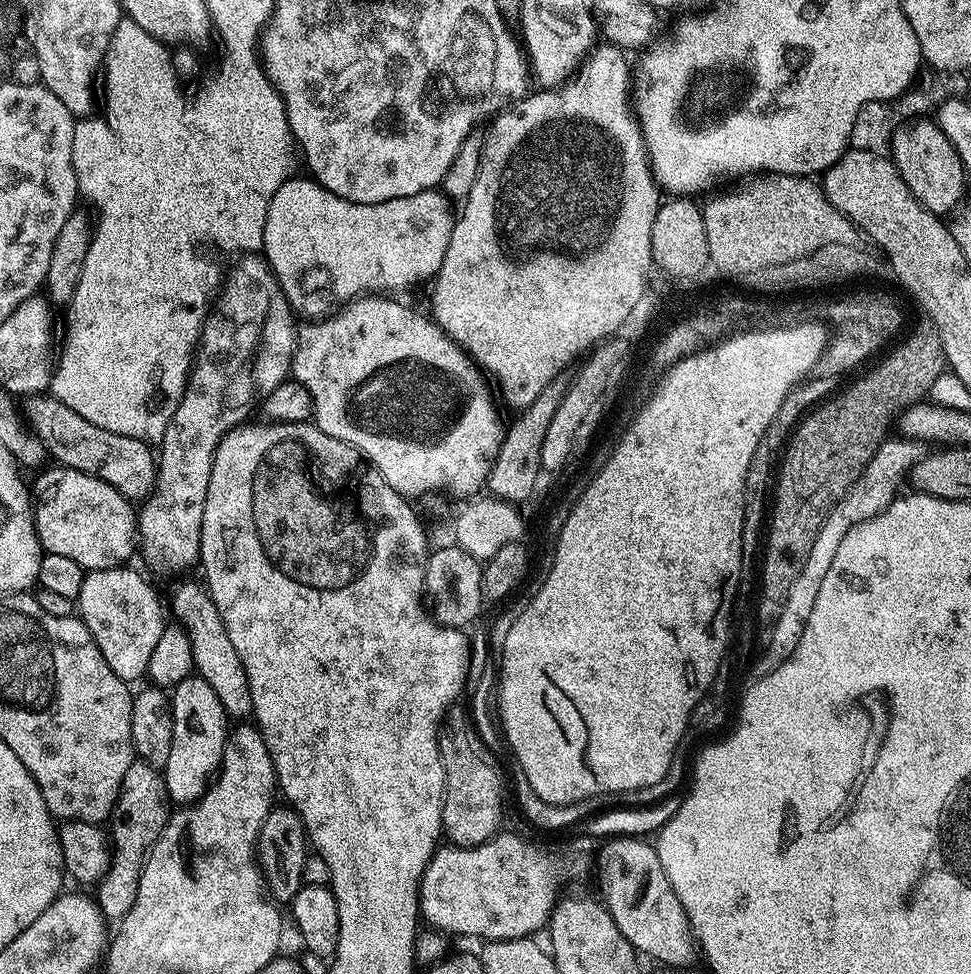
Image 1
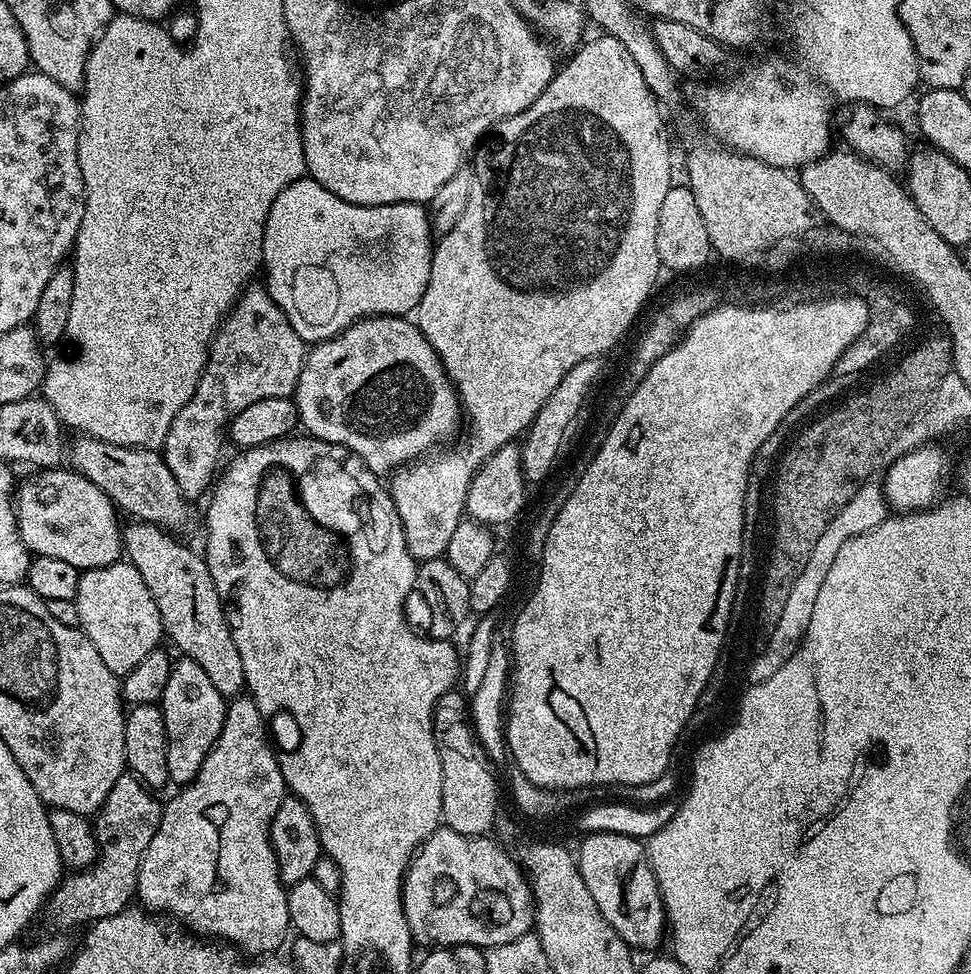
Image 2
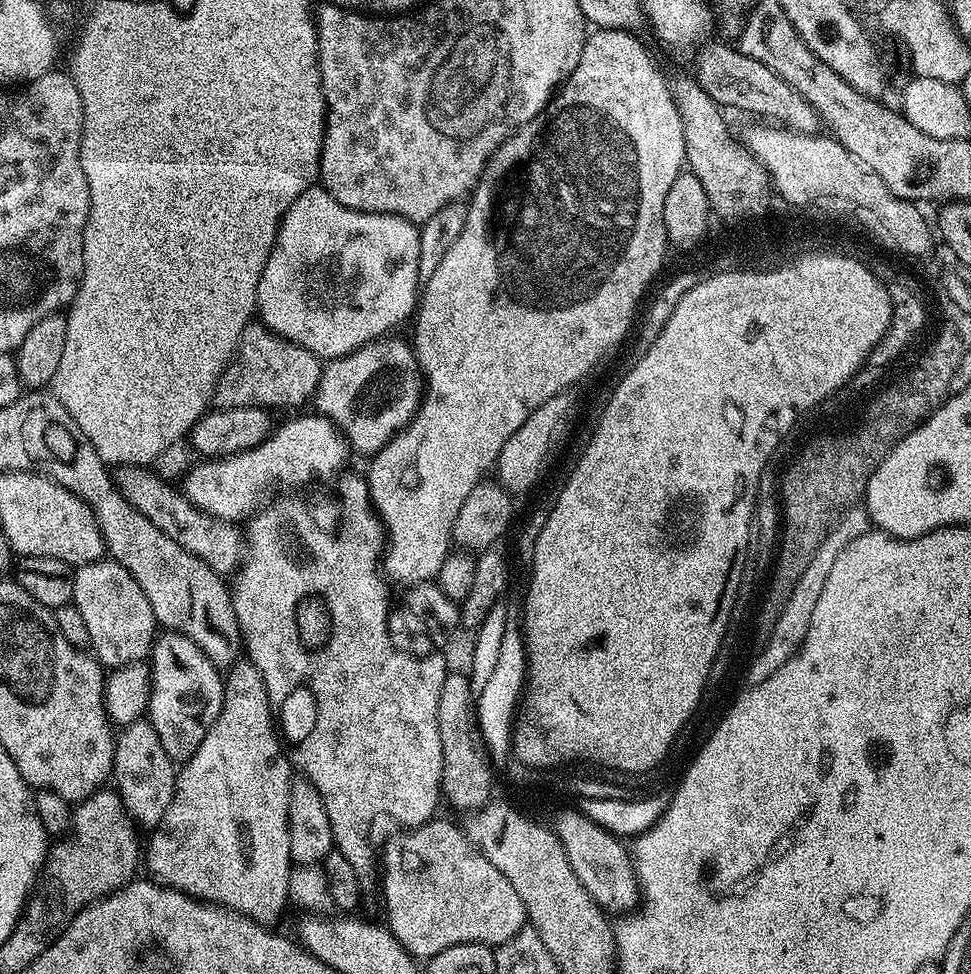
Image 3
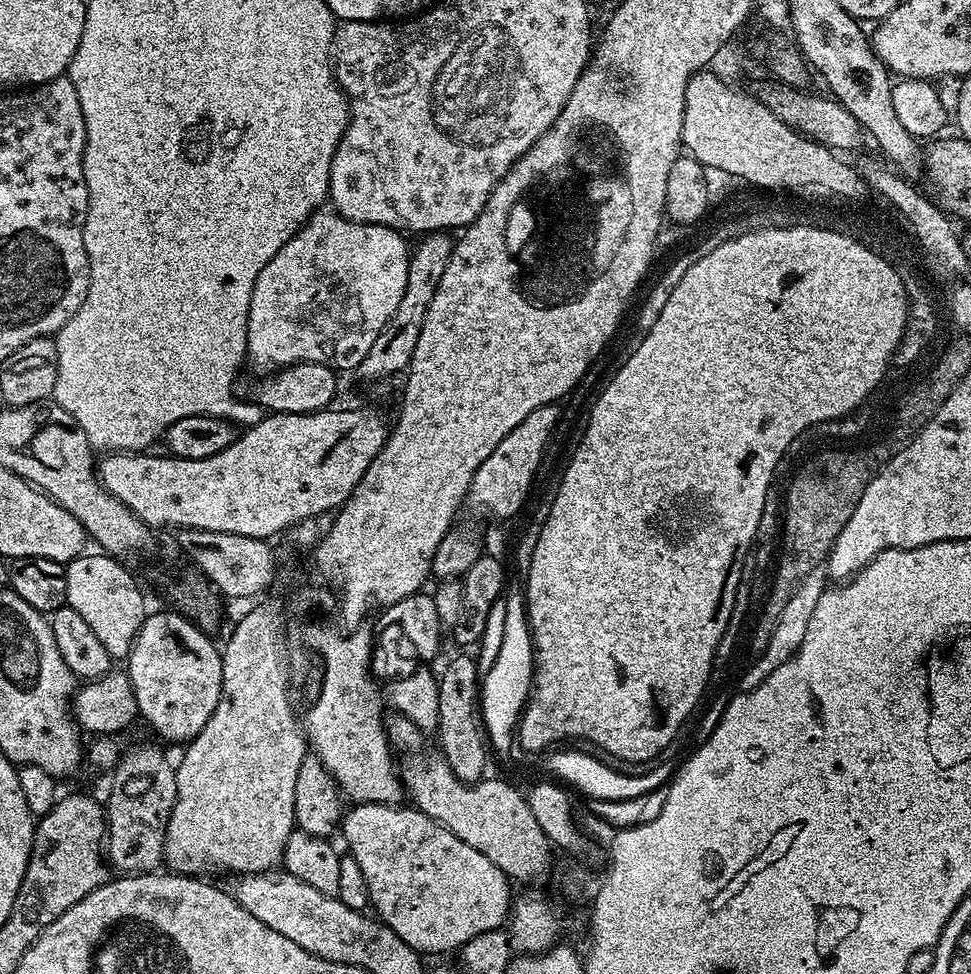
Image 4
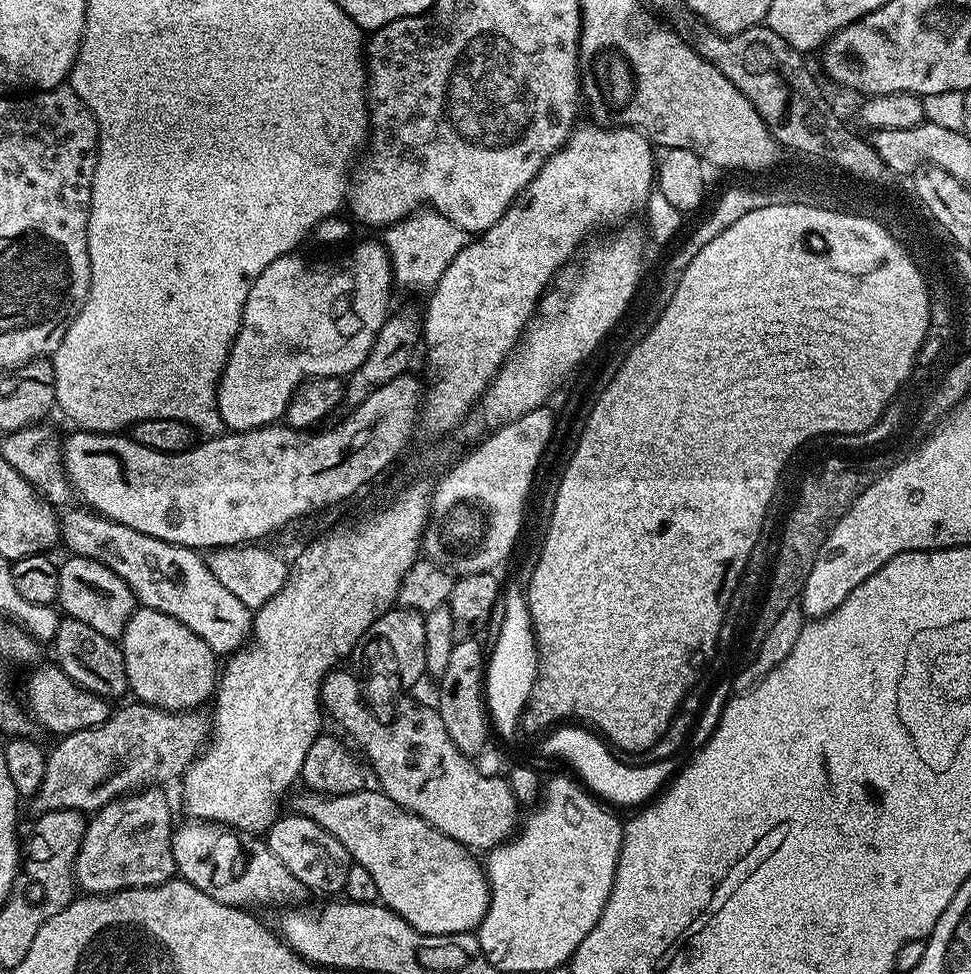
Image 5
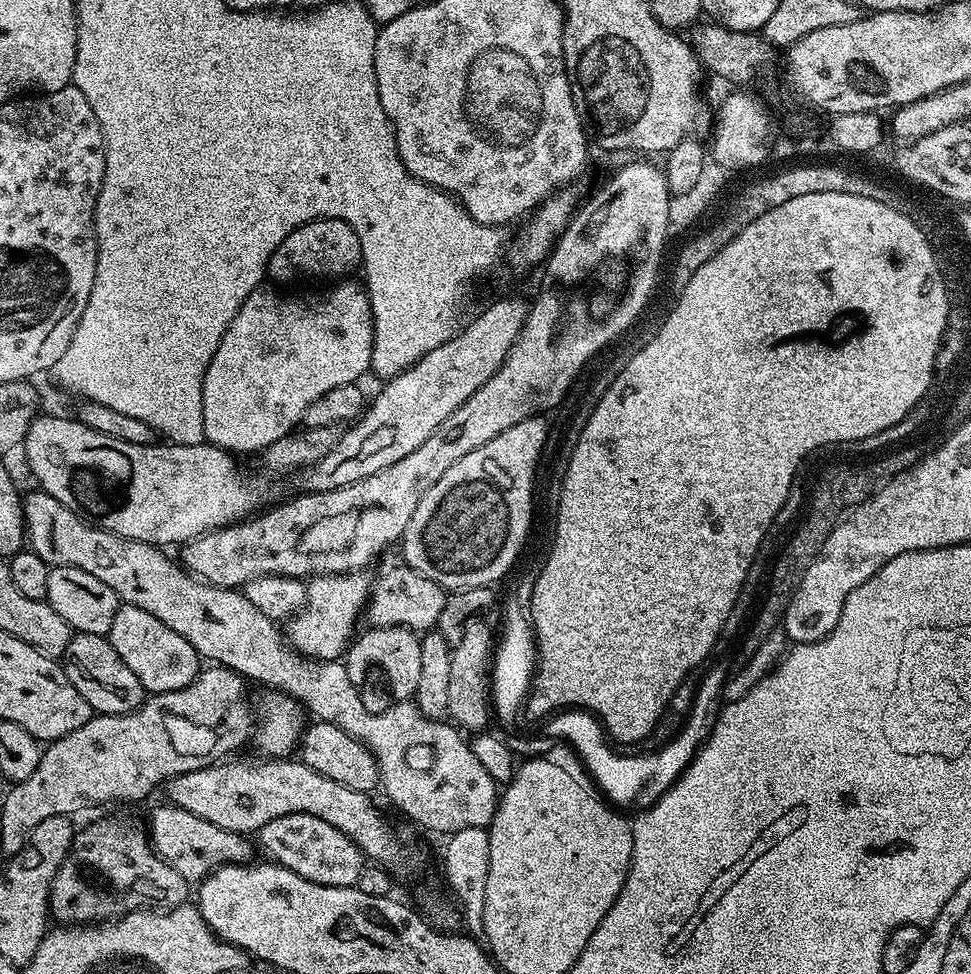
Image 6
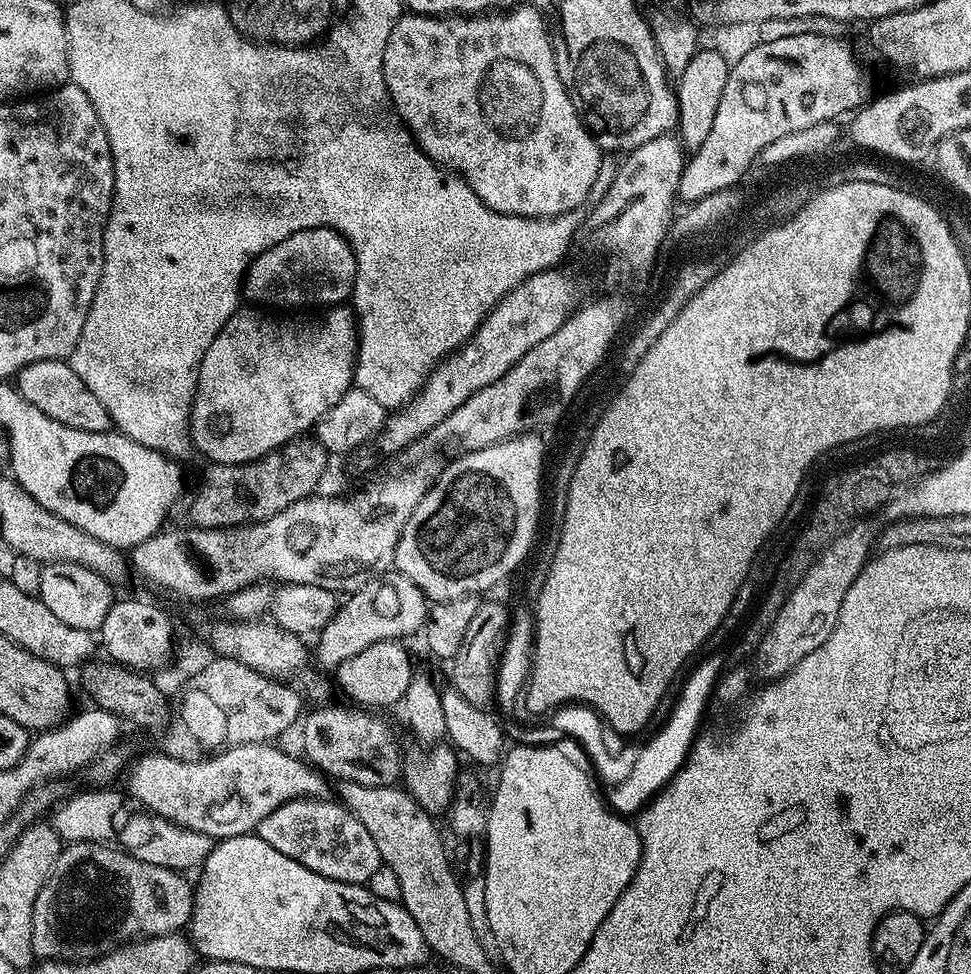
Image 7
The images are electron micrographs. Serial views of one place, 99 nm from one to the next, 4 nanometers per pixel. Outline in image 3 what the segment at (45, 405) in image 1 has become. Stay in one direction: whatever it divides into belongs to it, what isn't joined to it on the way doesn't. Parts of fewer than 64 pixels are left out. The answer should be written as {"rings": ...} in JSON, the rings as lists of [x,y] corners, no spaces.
{"rings":[[[148,466],[117,467],[114,472],[116,488],[124,495],[126,502],[134,506],[134,510],[146,514],[146,518],[150,518],[150,522],[154,522],[162,534],[166,534],[173,542],[178,542],[182,550],[202,558],[202,562],[206,562],[206,566],[210,566],[210,570],[218,575],[231,577],[244,562],[245,533],[241,529],[239,532],[235,523],[198,510],[198,506],[189,502],[177,485],[175,488],[174,485],[167,484],[158,473],[152,471],[156,470]]]}

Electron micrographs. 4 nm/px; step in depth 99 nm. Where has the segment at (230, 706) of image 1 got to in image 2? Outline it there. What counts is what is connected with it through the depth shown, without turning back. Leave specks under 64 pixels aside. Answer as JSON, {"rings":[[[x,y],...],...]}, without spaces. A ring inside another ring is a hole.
{"rings":[[[128,522],[123,525],[124,552],[127,563],[142,574],[146,590],[158,606],[164,636],[176,643],[176,648],[187,659],[198,662],[206,670],[214,690],[225,698],[235,698],[245,691],[242,657],[234,646],[228,613],[220,601],[214,578],[206,566],[203,555],[183,544],[171,531],[156,524]],[[176,539],[176,540],[175,540]]]}

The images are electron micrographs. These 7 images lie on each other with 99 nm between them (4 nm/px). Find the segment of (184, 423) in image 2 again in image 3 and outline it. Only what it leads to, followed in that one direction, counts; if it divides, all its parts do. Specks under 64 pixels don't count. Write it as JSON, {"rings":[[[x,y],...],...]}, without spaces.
{"rings":[[[253,322],[244,331],[240,347],[236,349],[228,369],[220,375],[220,380],[216,384],[214,404],[217,408],[259,406],[269,410],[300,410],[307,400],[309,403],[315,397],[321,371],[322,361],[319,356],[274,334],[263,324]]]}

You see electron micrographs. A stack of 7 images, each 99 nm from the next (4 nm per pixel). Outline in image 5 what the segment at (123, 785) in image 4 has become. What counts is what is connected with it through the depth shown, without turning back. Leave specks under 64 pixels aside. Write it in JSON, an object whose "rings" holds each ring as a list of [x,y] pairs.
{"rings":[[[160,786],[141,788],[91,813],[74,869],[81,893],[107,894],[127,888],[149,888],[177,875],[172,857],[172,808],[164,791]]]}

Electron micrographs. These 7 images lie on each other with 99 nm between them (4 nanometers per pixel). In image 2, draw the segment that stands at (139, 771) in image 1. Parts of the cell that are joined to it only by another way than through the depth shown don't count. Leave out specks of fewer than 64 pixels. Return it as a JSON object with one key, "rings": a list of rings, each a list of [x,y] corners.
{"rings":[[[131,774],[120,776],[114,782],[110,794],[106,794],[106,802],[102,802],[94,816],[97,860],[88,868],[73,871],[69,880],[67,877],[57,884],[42,909],[42,920],[44,916],[45,922],[56,928],[52,930],[64,934],[67,928],[110,918],[133,903],[142,854],[146,854],[146,846],[150,846],[150,838],[154,838],[160,825],[162,804],[156,801],[156,796],[153,789]]]}

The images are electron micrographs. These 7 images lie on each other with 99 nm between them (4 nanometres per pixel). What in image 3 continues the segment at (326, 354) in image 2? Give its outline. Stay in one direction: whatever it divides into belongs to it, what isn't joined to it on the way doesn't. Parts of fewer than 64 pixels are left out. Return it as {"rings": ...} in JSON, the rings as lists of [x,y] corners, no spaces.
{"rings":[[[381,338],[323,365],[314,397],[315,411],[331,420],[353,449],[374,454],[416,416],[424,395],[424,377],[407,339]]]}

